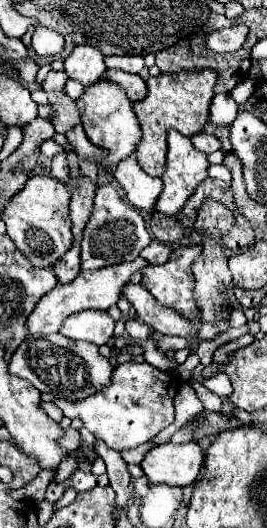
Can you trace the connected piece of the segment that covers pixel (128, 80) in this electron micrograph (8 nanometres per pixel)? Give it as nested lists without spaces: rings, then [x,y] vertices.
[[[107,70],[105,80],[121,86],[127,92],[131,102],[139,102],[147,96],[145,80],[139,74],[127,74],[127,72],[121,72],[121,70]]]

